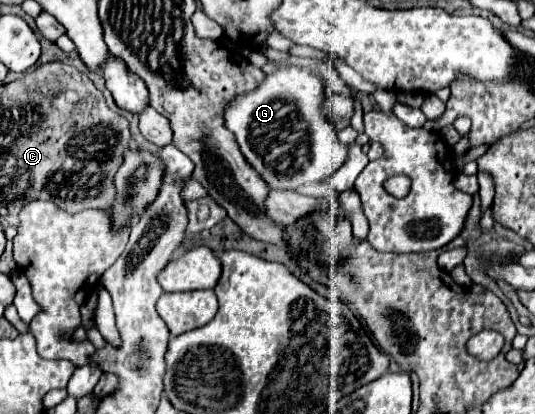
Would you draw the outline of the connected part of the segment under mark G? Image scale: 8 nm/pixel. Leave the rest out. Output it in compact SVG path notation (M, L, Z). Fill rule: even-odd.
M289 65L273 71L255 91L231 99L223 111L223 117L225 127L235 135L243 157L271 189L295 191L297 187L325 181L347 161L347 145L337 139L335 127L323 115L323 83L307 67Z

